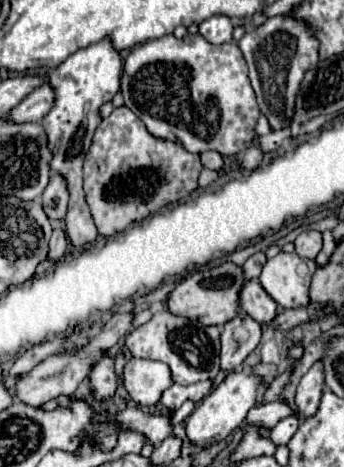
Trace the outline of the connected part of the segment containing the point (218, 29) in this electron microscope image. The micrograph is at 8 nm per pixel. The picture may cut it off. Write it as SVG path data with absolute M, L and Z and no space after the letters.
M212 16L200 24L200 34L210 44L224 44L232 40L232 22L228 16Z

